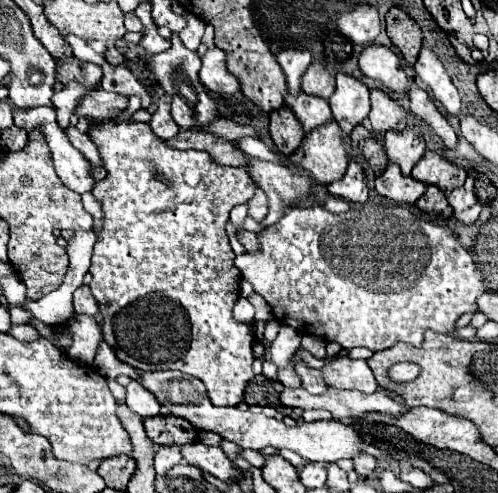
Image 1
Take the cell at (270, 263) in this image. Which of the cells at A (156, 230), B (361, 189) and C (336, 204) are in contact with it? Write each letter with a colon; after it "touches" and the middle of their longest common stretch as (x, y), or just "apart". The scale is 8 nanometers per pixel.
A: touches (236, 267)
B: touches (362, 203)
C: touches (336, 213)

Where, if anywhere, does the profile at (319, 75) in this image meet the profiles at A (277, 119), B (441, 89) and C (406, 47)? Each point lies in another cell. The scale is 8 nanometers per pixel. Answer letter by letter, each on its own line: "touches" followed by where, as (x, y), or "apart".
A: apart
B: apart
C: apart

